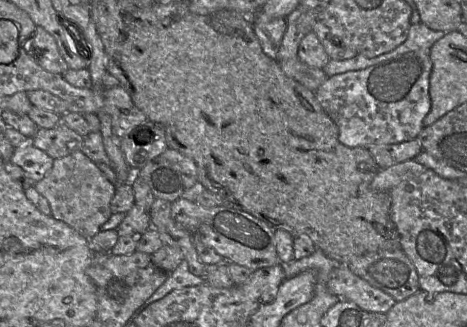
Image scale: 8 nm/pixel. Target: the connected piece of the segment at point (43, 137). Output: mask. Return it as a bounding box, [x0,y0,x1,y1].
[29,121,83,159]

